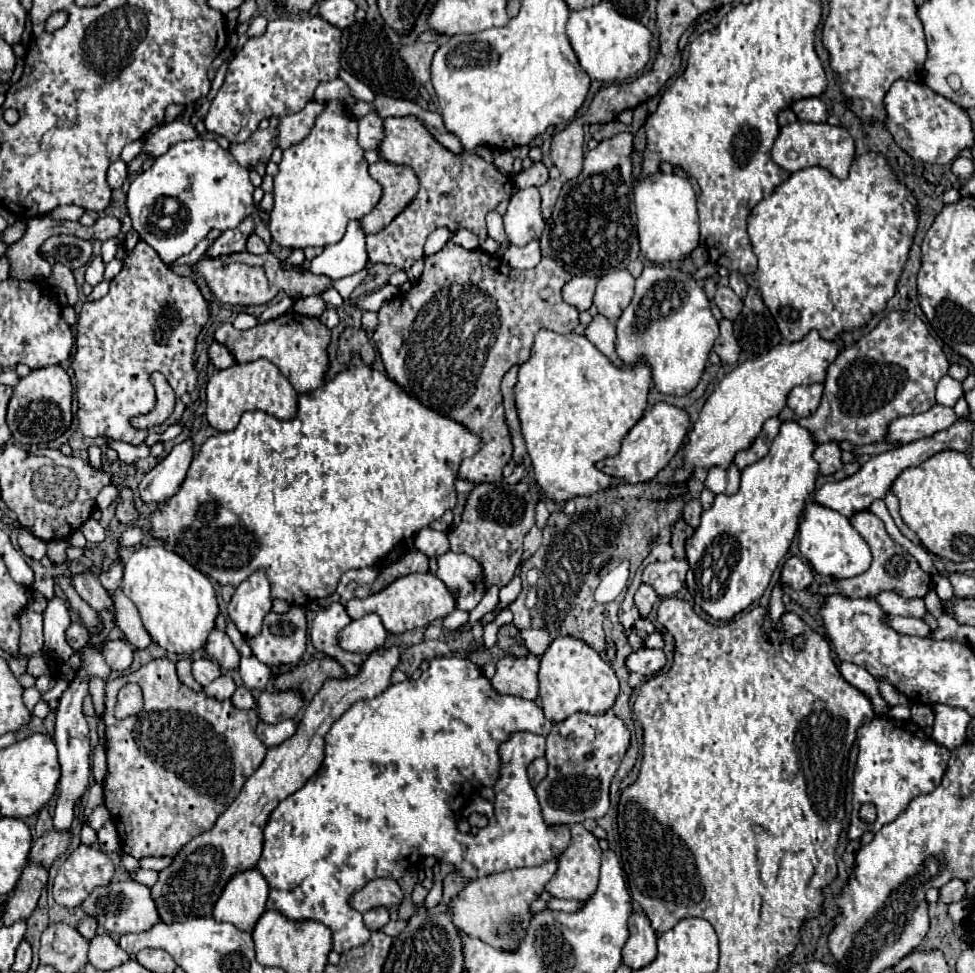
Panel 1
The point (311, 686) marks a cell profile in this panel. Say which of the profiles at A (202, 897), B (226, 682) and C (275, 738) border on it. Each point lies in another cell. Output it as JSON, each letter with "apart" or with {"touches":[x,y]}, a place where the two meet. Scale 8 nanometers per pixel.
{"A":{"touches":[322,685]},"B":"apart","C":"apart"}

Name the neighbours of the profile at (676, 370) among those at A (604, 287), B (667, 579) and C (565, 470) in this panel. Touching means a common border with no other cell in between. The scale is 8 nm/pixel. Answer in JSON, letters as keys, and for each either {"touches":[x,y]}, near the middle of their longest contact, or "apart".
{"A":{"touches":[630,301]},"B":"apart","C":{"touches":[648,362]}}

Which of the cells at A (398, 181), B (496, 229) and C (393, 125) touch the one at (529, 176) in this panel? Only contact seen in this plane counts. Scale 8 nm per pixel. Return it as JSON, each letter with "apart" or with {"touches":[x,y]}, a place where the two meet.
{"A":"apart","B":"apart","C":{"touches":[512,182]}}

